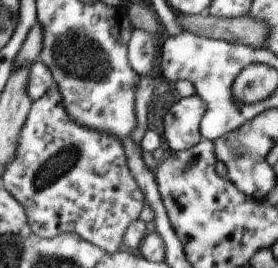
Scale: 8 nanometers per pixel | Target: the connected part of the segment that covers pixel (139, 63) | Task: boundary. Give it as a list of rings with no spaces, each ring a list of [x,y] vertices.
[[[134,29],[128,41],[128,65],[138,73],[138,77],[150,75],[154,61],[154,41],[150,33]]]

